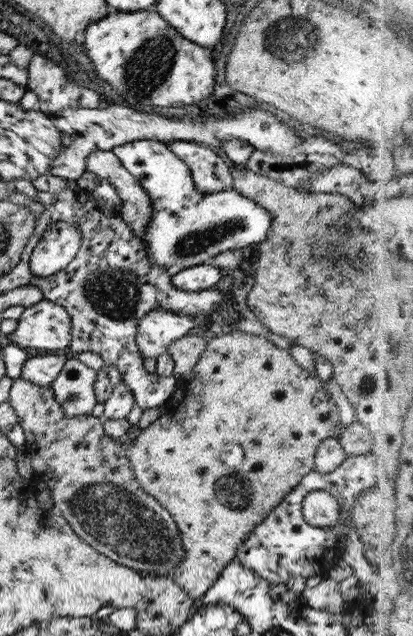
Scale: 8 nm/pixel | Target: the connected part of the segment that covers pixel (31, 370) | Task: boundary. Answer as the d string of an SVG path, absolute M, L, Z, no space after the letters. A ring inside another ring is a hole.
M52 352L28 357L23 363L19 379L32 382L37 386L49 387L65 361L63 354Z

